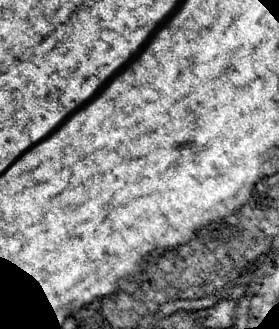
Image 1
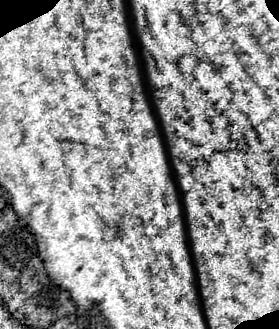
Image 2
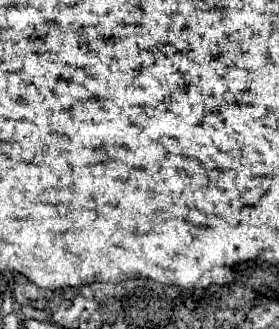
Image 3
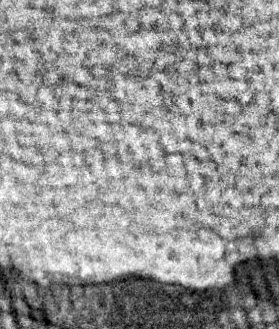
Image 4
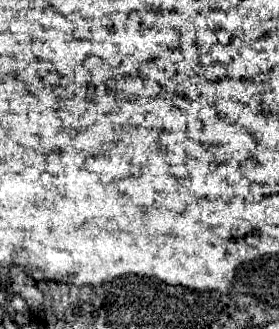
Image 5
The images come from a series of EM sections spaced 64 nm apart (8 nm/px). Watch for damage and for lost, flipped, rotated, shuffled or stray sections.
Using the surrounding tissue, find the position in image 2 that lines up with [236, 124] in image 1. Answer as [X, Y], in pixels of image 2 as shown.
[130, 286]

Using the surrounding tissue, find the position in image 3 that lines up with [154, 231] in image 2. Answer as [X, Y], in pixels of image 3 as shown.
[199, 178]

